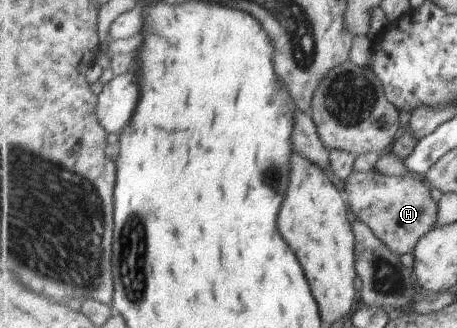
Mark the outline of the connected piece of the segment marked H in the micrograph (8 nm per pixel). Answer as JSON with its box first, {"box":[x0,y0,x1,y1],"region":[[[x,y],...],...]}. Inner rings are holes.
{"box":[346,169,439,255],"region":[[[376,169],[365,173],[354,172],[346,184],[354,218],[368,223],[375,235],[397,255],[414,255],[420,239],[436,228],[439,201],[432,198],[431,188],[425,177],[411,173],[406,176],[387,176]]]}

